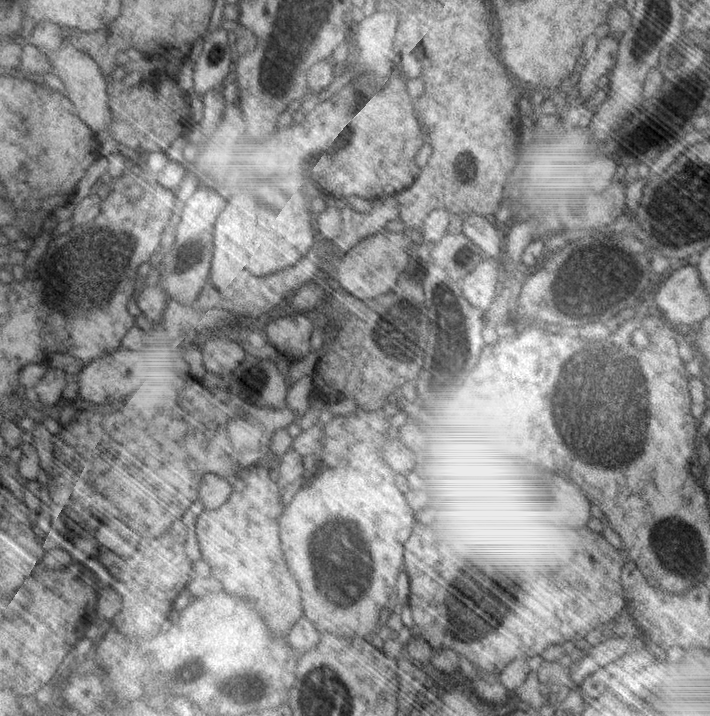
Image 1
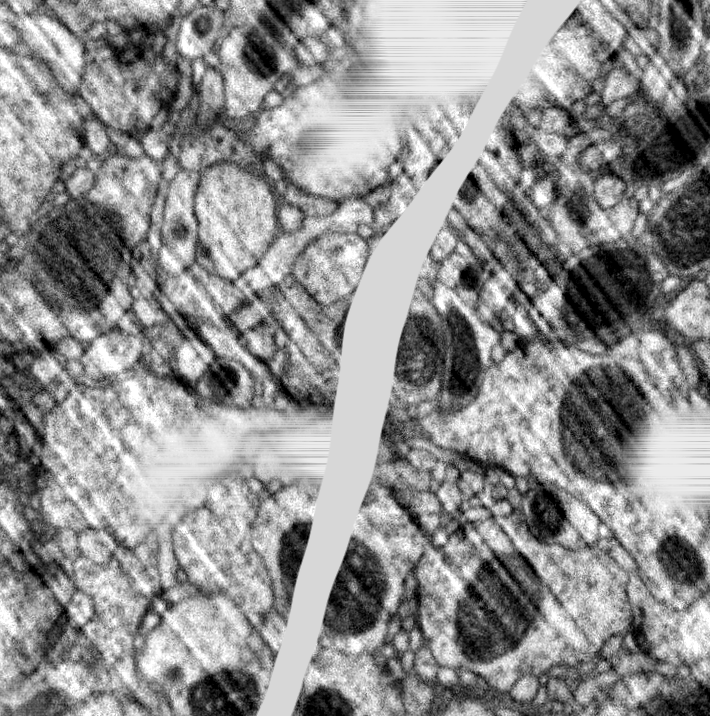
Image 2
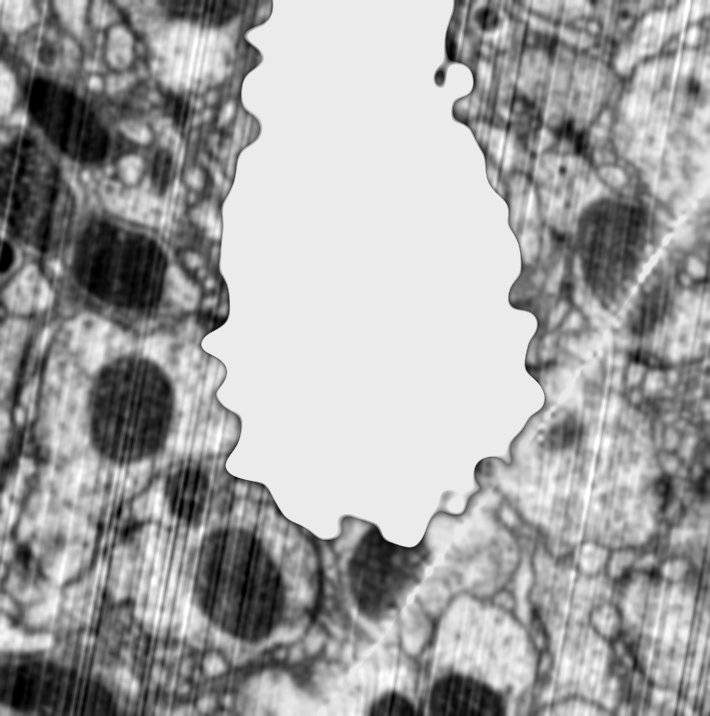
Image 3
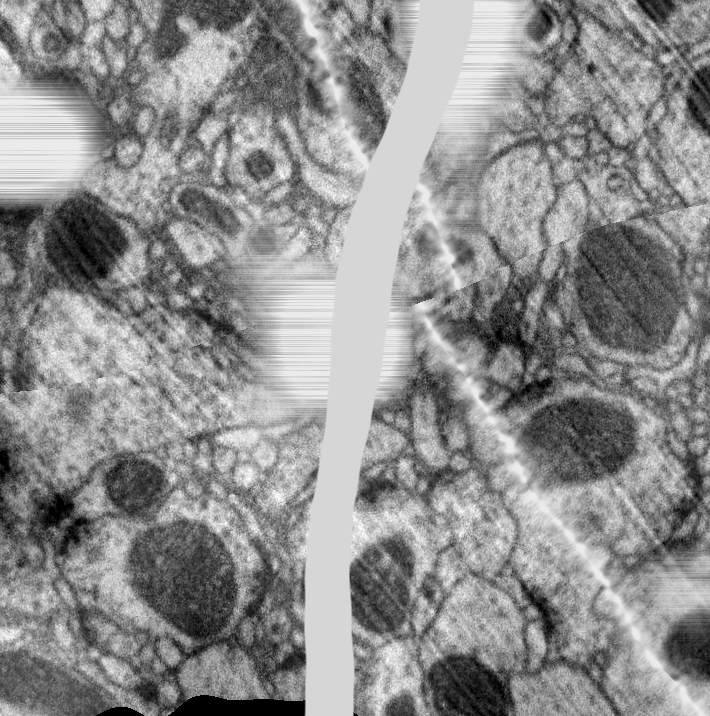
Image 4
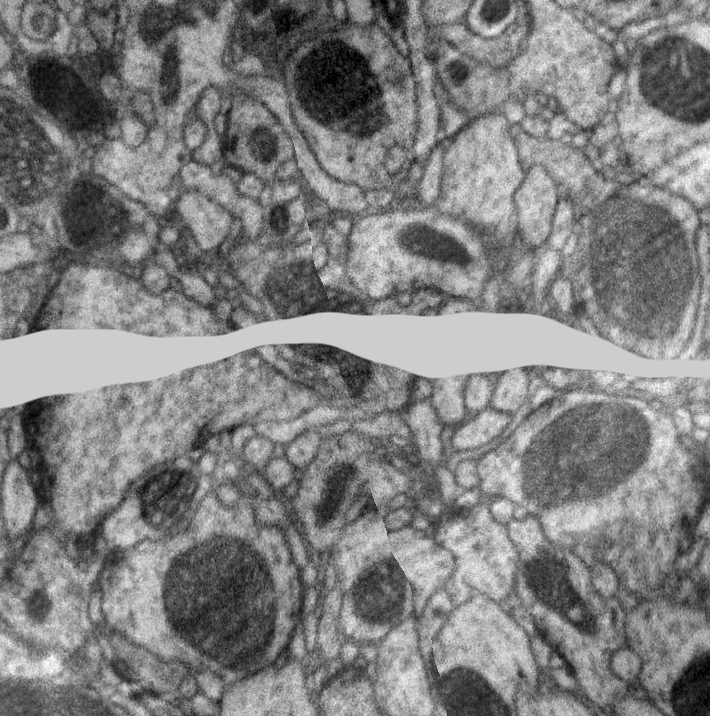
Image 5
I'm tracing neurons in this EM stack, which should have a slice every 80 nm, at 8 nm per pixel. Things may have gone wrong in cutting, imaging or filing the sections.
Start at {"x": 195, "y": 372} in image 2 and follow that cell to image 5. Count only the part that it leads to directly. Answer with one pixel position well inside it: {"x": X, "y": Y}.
{"x": 509, "y": 393}

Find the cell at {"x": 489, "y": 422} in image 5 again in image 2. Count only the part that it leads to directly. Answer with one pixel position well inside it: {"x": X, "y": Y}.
{"x": 226, "y": 382}

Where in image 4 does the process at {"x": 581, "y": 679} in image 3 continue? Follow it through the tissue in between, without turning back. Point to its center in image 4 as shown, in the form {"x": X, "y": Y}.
{"x": 557, "y": 574}

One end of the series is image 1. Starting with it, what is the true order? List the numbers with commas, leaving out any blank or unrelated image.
1, 2, 3, 4, 5

